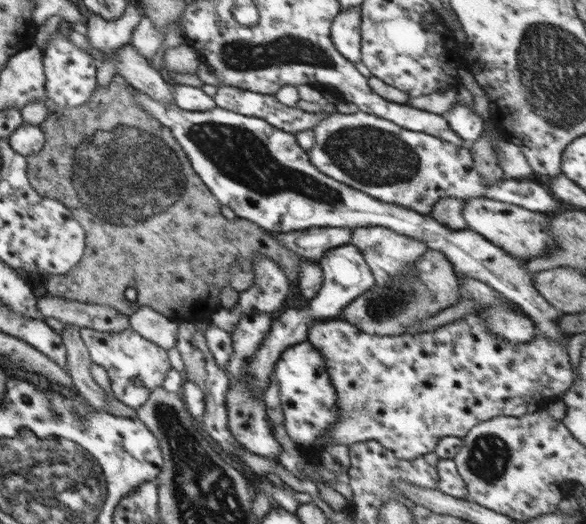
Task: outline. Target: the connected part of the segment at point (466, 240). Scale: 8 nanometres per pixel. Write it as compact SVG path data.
M135 89L131 90L131 95L137 101L137 105L143 107L143 111L153 116L162 126L171 130L177 143L185 150L187 159L196 175L210 189L218 202L223 207L232 209L239 218L256 223L269 232L281 233L320 227L387 227L401 235L422 241L429 249L436 249L444 253L445 257L453 264L456 274L460 273L460 275L485 283L493 291L520 306L522 313L532 319L539 334L543 334L560 346L567 346L569 335L555 324L555 320L561 313L536 288L534 273L527 269L529 261L514 258L502 247L491 243L485 236L479 235L469 228L453 231L429 214L417 213L393 203L383 203L362 191L357 191L328 177L311 164L308 152L298 144L296 134L277 129L264 119L226 111L217 106L213 110L205 112L186 111L175 104L165 106L157 100L149 98L144 92Z

